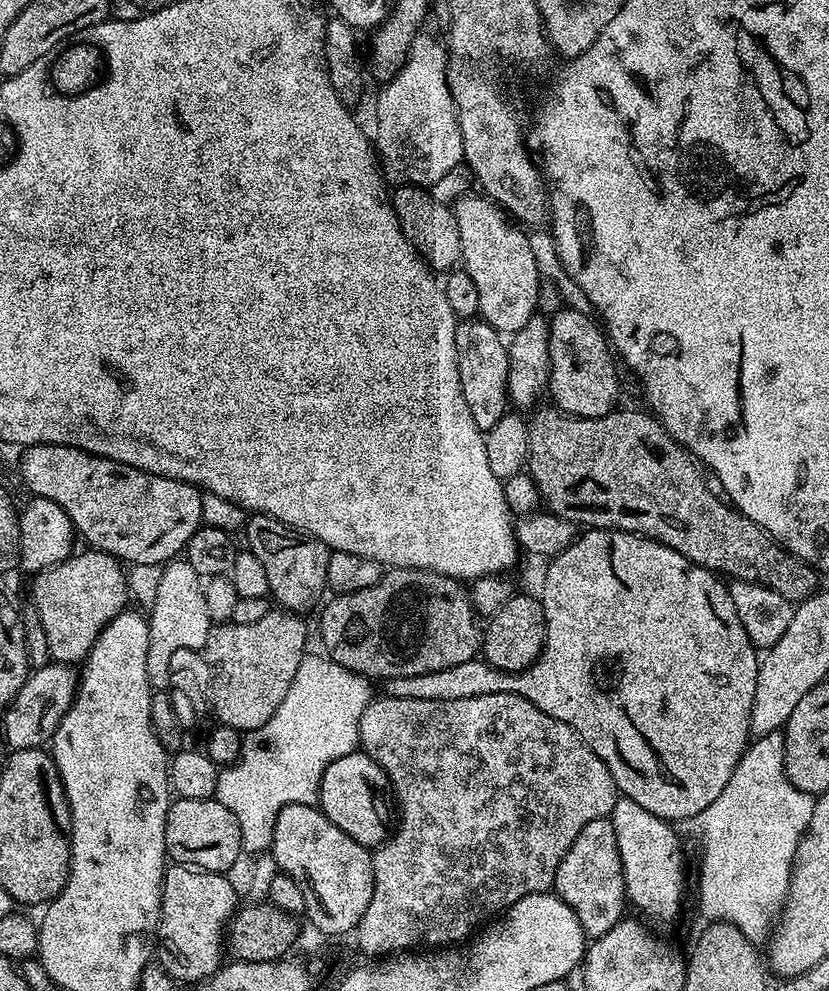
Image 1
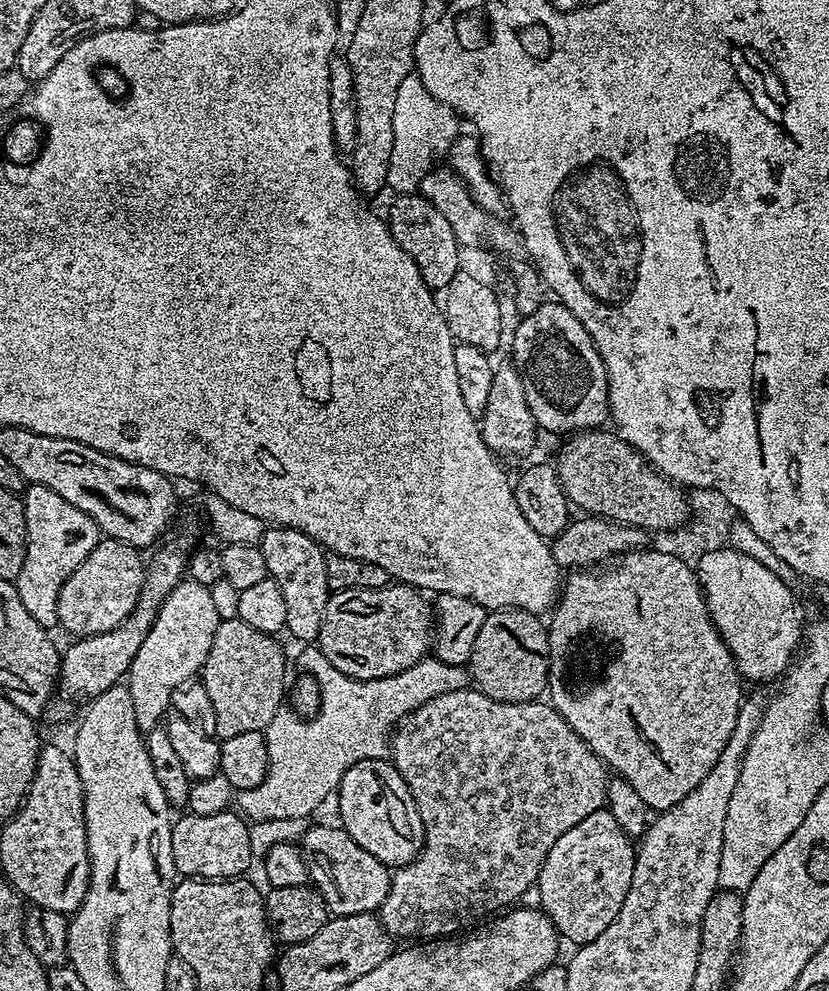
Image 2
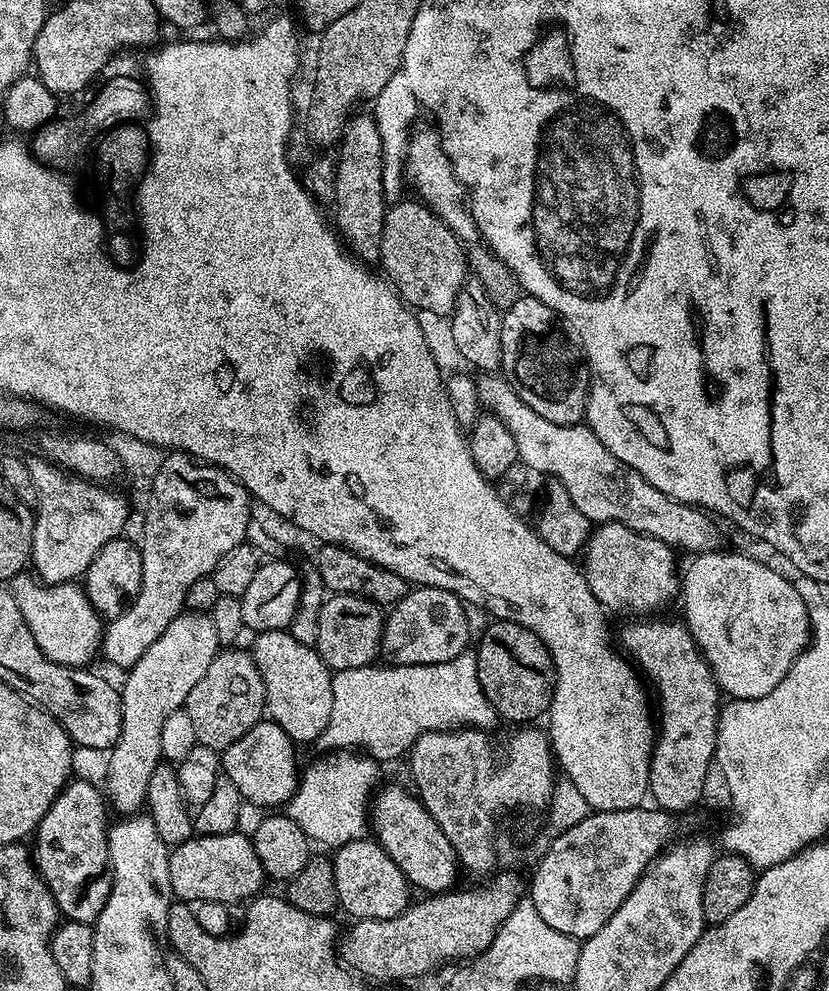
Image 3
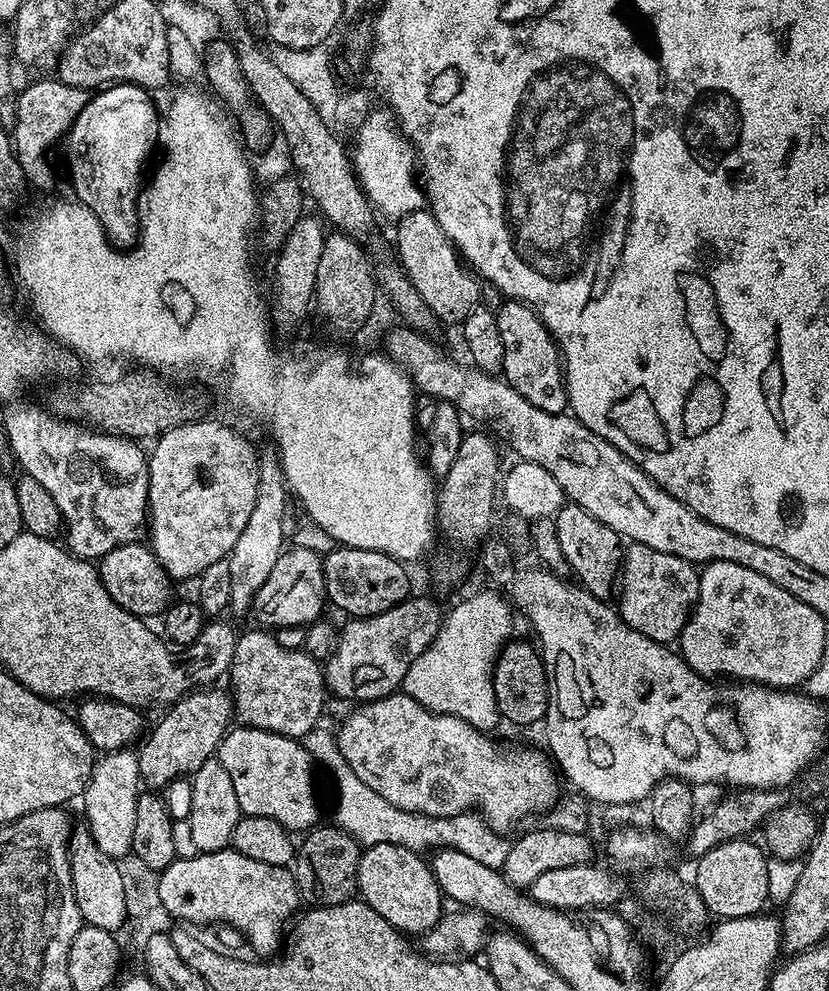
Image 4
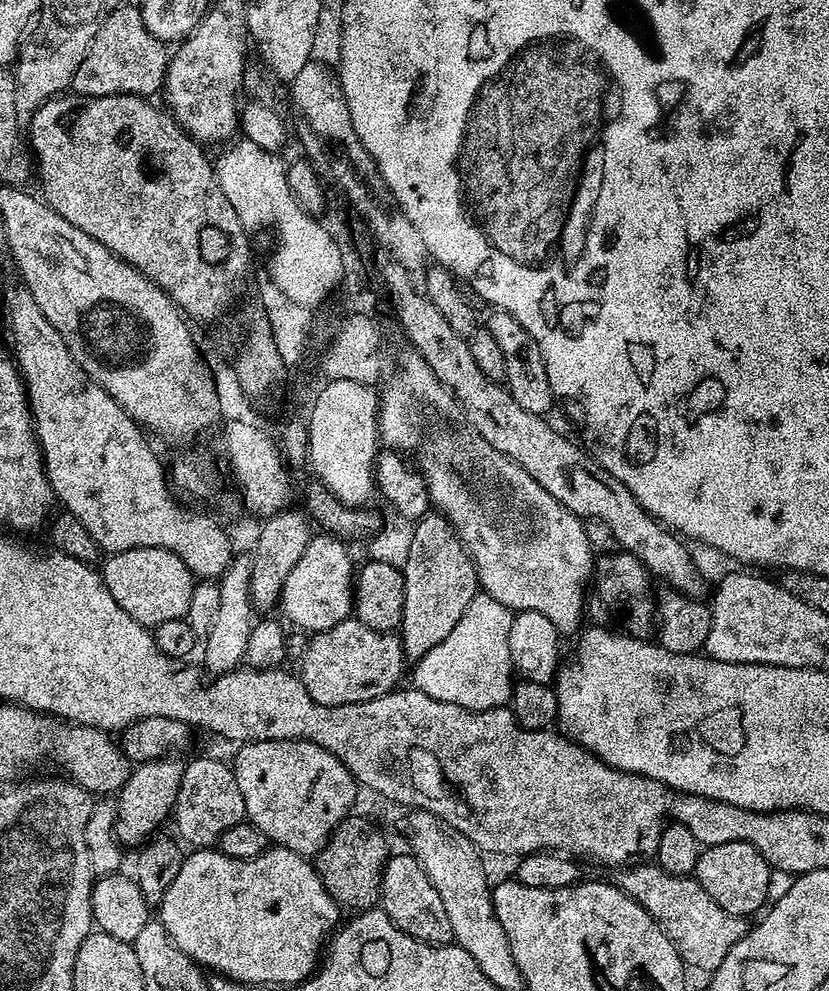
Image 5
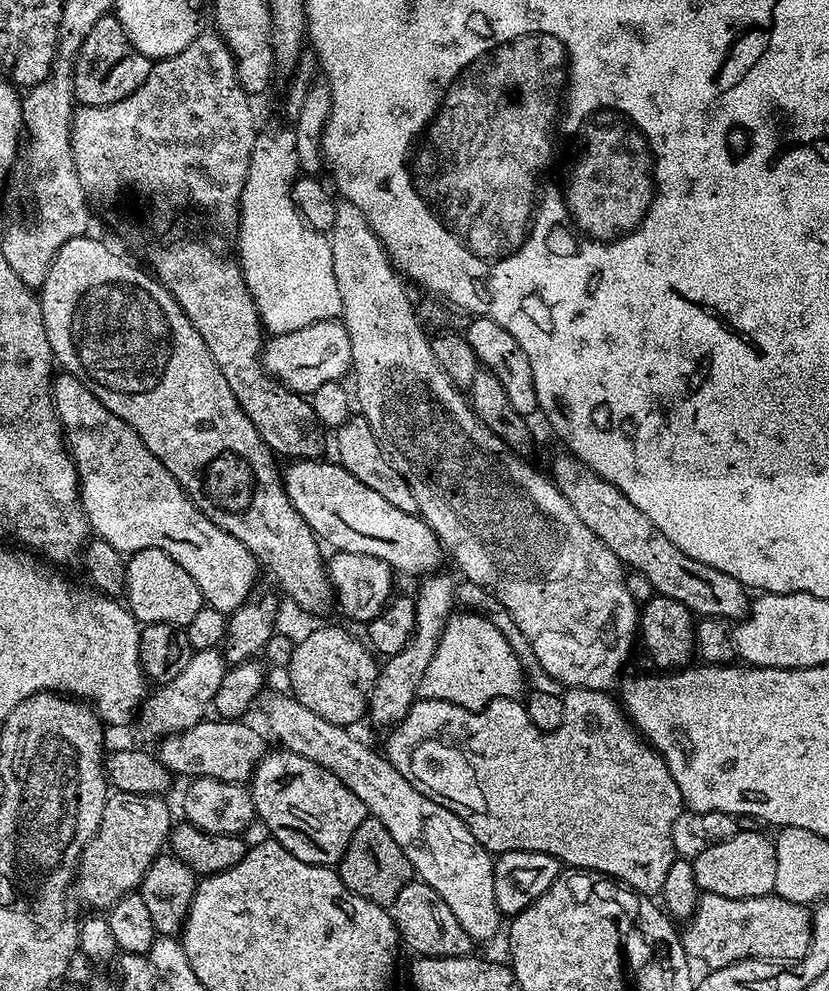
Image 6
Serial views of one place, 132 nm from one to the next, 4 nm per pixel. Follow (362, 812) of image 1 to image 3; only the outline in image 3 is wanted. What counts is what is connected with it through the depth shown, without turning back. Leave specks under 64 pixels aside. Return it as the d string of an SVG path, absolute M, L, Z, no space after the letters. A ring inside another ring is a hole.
M383 788L379 789L370 806L370 828L376 843L383 846L390 858L394 858L394 866L402 870L413 889L425 888L423 891L428 894L455 889L456 875L461 875L462 869L454 846L450 846L450 838L442 834L438 822L434 822L432 815L411 791Z

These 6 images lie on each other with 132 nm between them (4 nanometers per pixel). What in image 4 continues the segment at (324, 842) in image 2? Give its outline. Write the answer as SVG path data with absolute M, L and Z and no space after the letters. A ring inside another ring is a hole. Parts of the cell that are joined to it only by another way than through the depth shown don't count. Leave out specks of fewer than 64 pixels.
M369 844L360 853L356 886L359 899L370 906L370 910L378 910L390 926L394 926L405 934L423 934L432 929L446 908L446 900L440 891L438 882L432 874L429 861L419 852L411 852L406 846L397 844Z

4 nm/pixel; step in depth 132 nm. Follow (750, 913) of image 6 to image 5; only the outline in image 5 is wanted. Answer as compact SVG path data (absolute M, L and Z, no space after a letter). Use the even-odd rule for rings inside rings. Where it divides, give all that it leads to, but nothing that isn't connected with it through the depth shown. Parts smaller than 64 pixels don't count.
M655 862L634 864L630 868L619 869L615 876L616 887L630 898L634 898L634 902L638 902L638 906L642 906L646 914L654 918L654 922L664 931L666 938L670 938L670 942L678 950L680 959L689 969L701 968L705 974L715 972L718 966L722 966L722 958L734 946L734 942L744 937L745 917L726 914L726 910L722 910L722 906L718 906L718 902L714 902L714 898L710 898L710 894L706 894L706 890L702 890L702 886L692 876L668 876L666 870L662 870Z

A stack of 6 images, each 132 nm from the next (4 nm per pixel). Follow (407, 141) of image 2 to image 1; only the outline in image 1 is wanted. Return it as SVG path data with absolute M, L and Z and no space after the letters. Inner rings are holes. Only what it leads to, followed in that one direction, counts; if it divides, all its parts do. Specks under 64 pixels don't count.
M427 34L416 36L406 62L385 84L376 100L376 136L374 132L383 175L396 186L431 186L464 158L456 103L448 85L447 47Z

